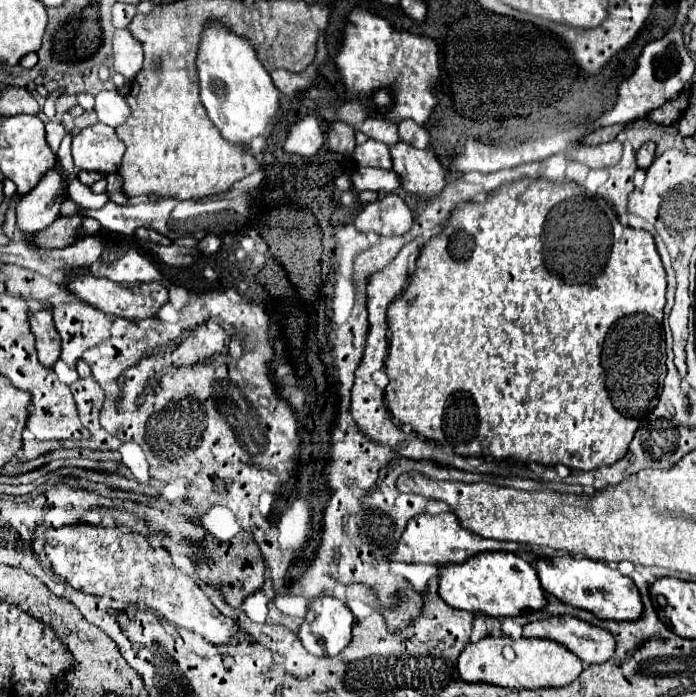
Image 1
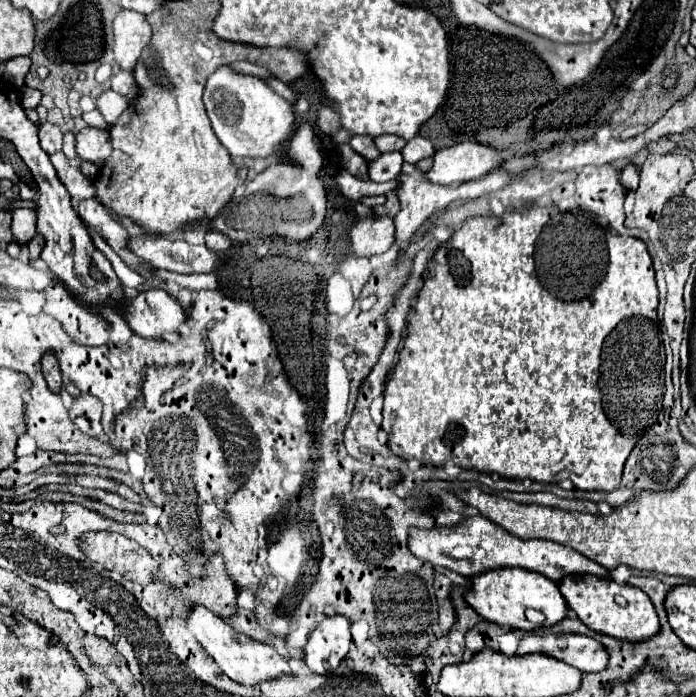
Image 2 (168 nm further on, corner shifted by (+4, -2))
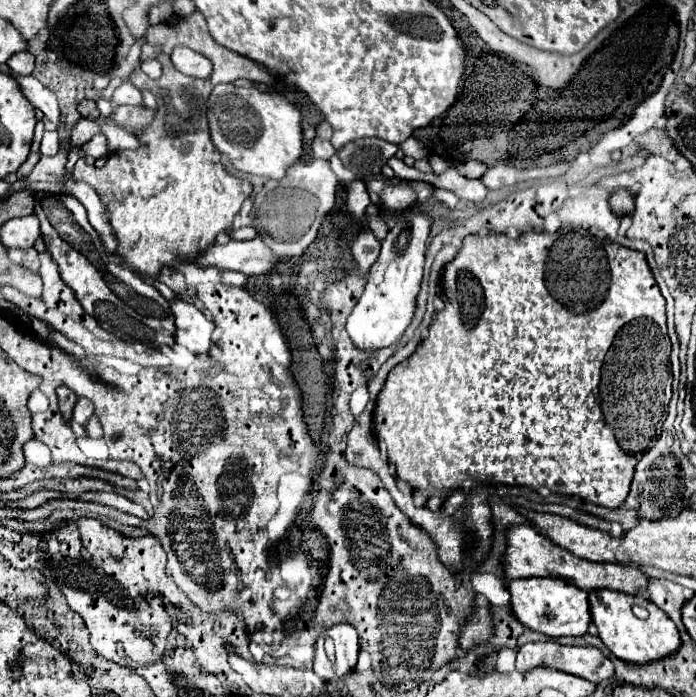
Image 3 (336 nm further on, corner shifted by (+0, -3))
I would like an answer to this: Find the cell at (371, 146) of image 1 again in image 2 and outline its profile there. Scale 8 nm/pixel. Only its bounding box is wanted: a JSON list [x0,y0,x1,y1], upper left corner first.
[369,152,403,182]

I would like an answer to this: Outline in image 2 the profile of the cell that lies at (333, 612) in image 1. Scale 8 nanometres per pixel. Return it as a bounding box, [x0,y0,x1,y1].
[305,616,349,674]

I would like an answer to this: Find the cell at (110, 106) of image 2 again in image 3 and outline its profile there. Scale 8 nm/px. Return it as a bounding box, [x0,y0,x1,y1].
[111,81,141,107]

